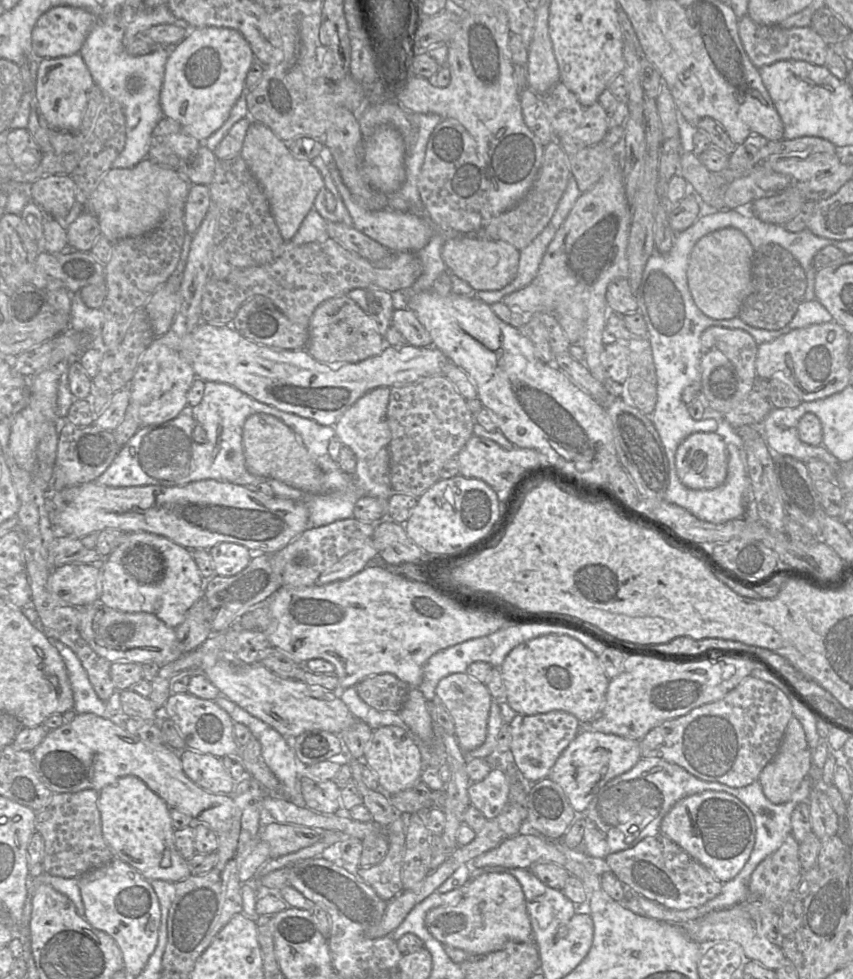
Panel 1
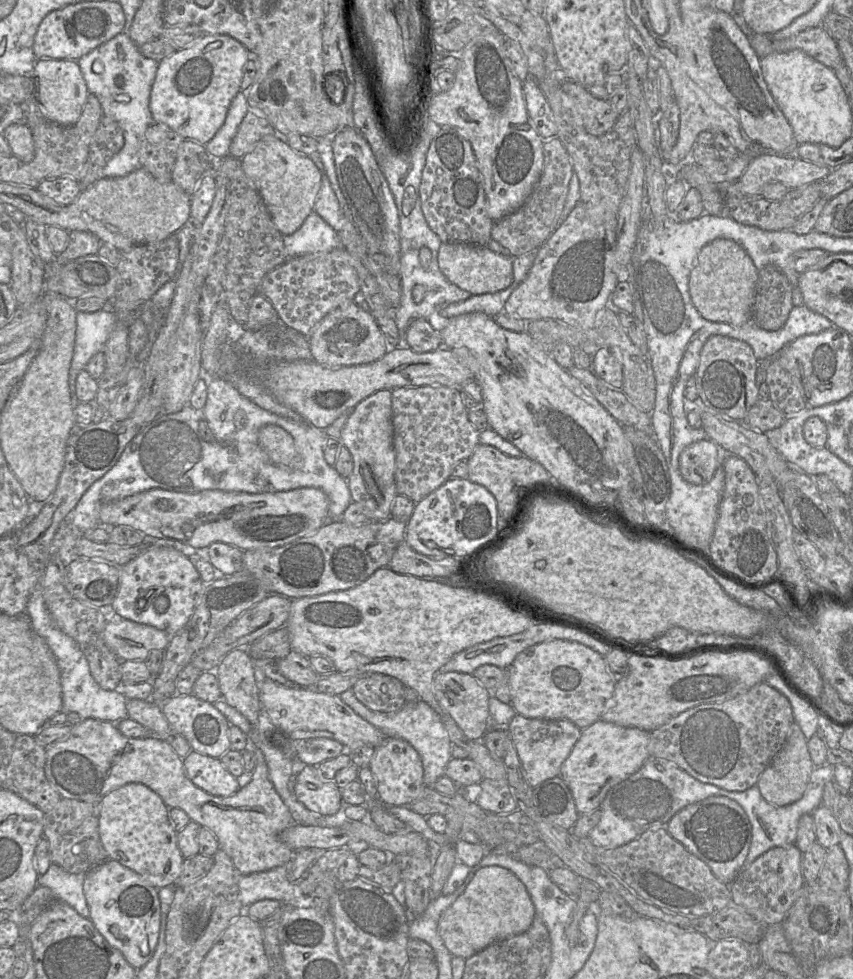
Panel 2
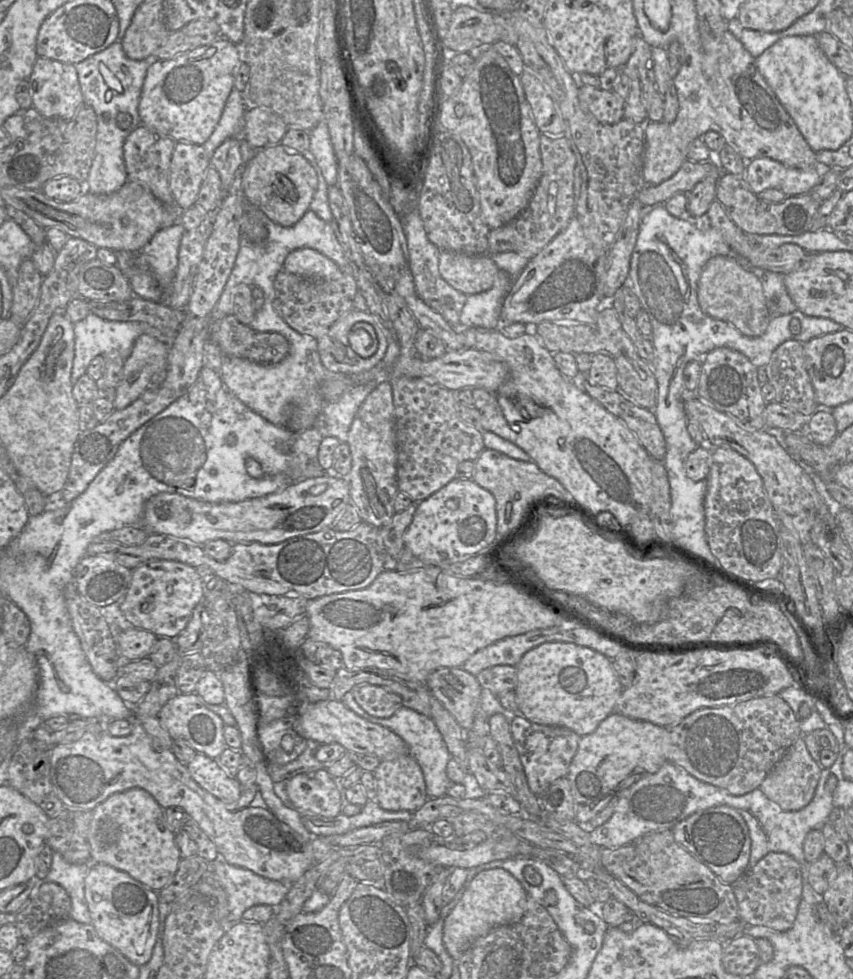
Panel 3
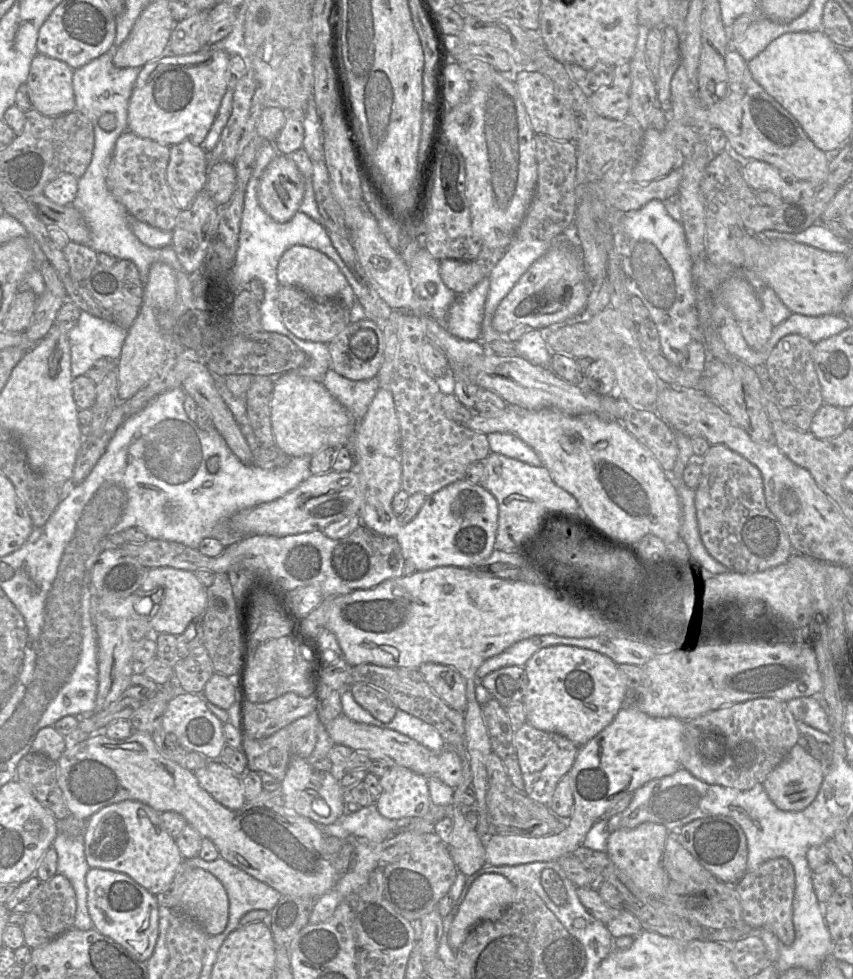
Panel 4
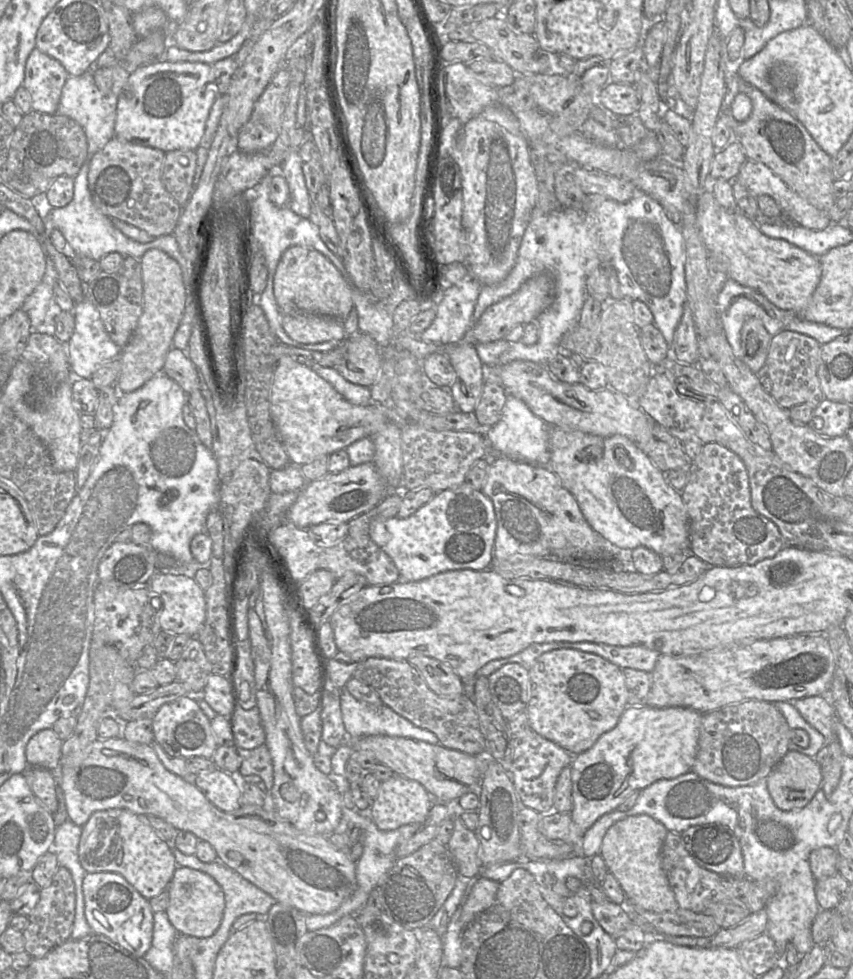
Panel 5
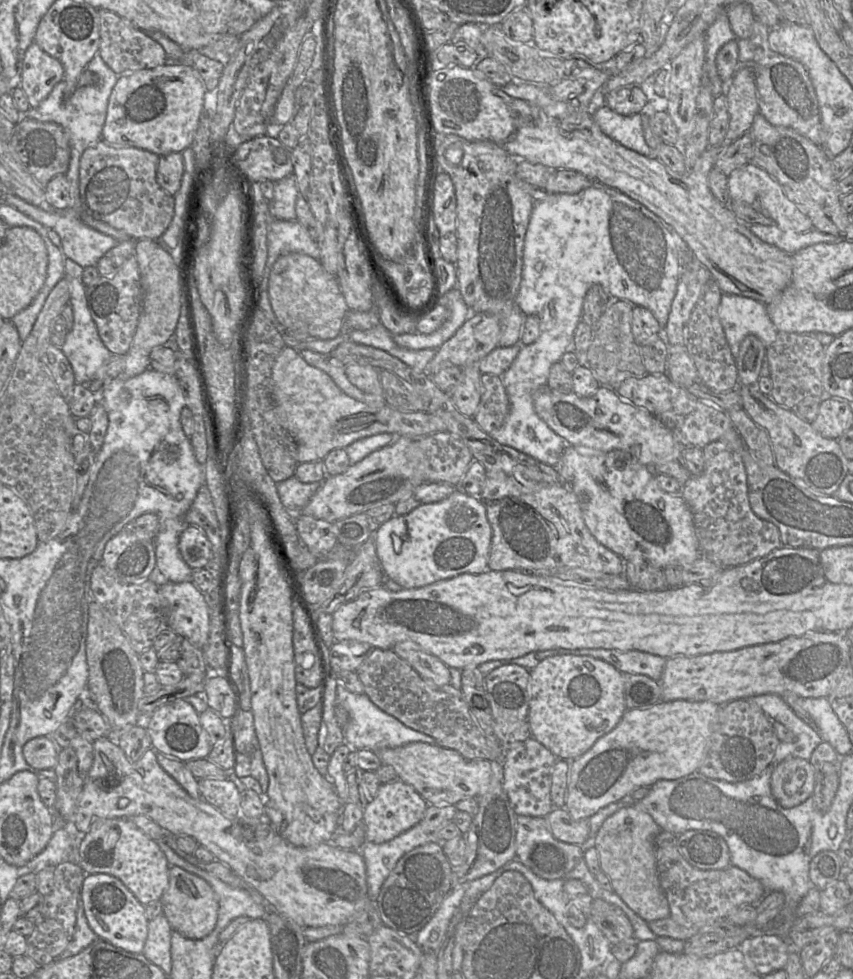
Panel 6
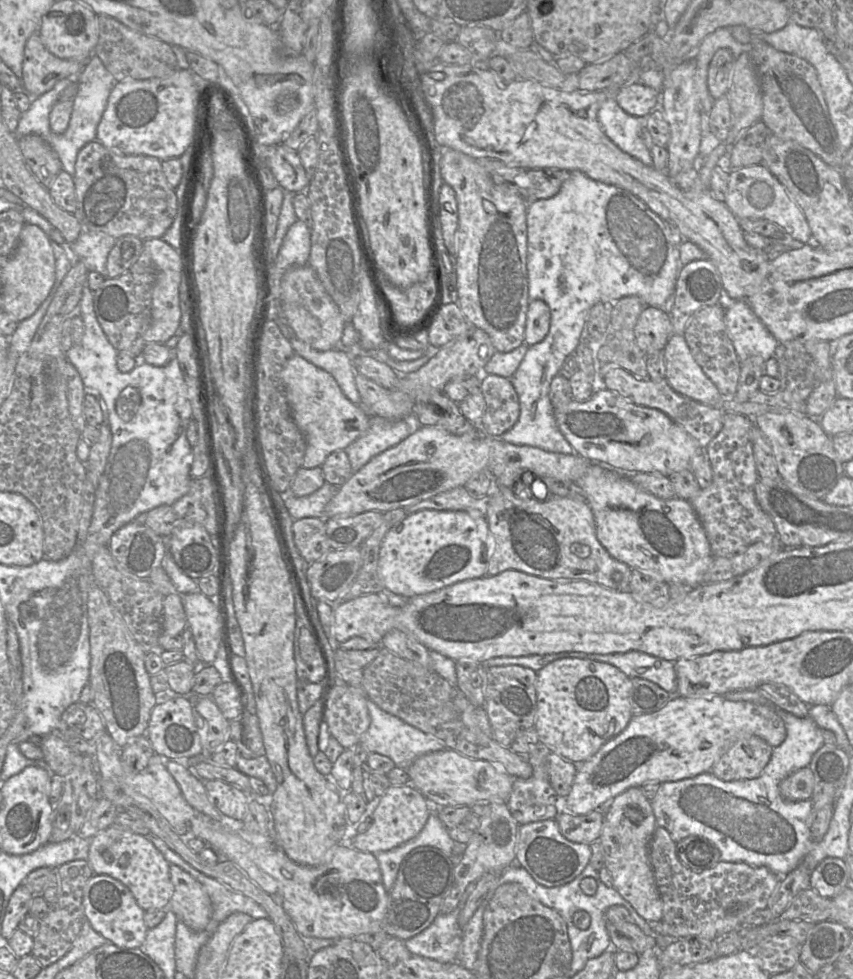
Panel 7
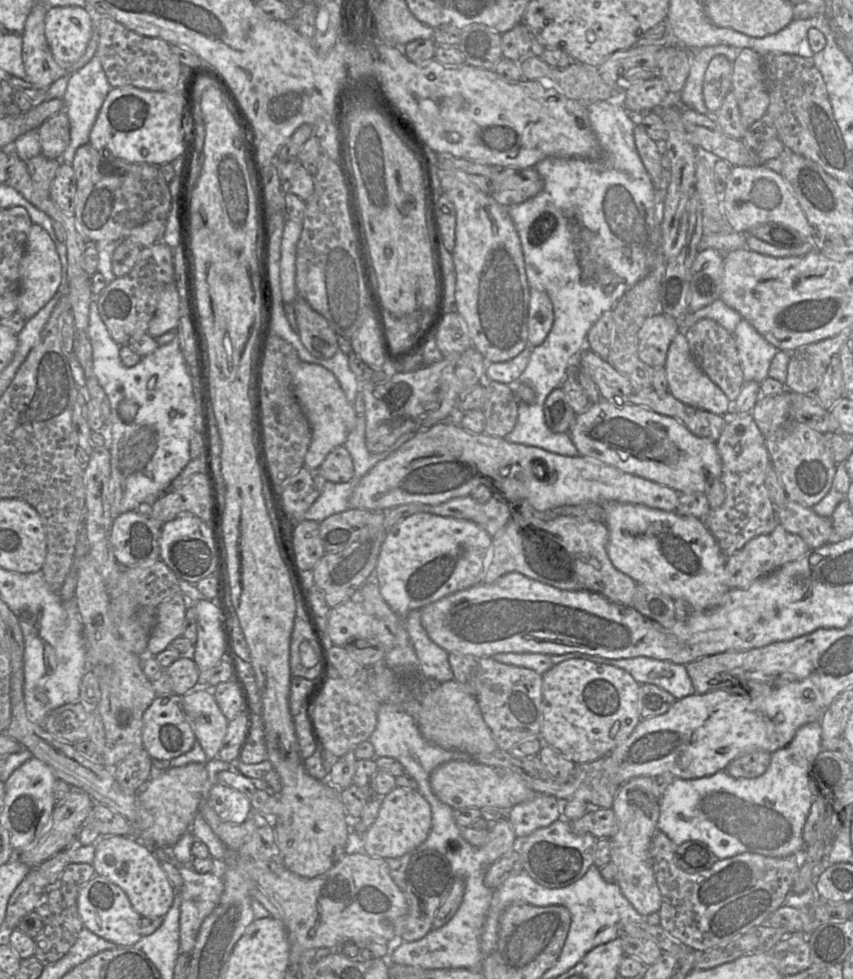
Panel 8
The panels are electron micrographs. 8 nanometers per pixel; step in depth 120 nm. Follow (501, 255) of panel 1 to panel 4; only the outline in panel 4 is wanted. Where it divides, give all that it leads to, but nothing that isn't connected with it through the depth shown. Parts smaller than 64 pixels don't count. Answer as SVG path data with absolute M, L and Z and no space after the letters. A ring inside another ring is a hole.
M455 259L440 260L440 275L448 288L456 294L470 291L484 277L488 277L476 261Z

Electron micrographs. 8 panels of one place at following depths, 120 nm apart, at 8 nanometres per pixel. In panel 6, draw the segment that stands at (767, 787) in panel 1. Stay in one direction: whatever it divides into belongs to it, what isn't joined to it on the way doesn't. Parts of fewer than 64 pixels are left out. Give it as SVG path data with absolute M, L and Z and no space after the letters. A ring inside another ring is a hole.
M787 757L774 767L770 785L778 804L792 808L812 796L815 770L809 760Z

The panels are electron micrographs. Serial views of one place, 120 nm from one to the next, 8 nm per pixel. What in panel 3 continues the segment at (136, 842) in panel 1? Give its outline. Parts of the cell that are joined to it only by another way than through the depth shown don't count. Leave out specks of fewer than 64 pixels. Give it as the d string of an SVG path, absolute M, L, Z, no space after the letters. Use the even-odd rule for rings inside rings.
M142 788L117 792L92 810L88 830L91 861L125 871L159 892L171 882L181 859L174 837L166 826L164 808L149 792Z

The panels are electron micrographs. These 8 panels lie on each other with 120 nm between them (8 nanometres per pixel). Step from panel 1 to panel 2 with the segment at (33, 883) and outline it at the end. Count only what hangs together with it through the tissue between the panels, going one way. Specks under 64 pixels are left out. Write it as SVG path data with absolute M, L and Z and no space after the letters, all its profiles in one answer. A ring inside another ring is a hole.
M51 863L47 872L38 877L38 885L52 890L56 899L74 908L84 918L89 918L90 911L83 892L85 874L66 872Z

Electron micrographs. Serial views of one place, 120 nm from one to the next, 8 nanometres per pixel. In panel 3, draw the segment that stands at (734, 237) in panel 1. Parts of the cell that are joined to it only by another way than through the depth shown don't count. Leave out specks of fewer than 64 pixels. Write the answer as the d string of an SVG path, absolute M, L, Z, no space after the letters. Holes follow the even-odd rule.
M725 256L710 258L703 267L697 284L697 299L705 314L732 324L748 337L761 336L771 319L771 312L758 277Z

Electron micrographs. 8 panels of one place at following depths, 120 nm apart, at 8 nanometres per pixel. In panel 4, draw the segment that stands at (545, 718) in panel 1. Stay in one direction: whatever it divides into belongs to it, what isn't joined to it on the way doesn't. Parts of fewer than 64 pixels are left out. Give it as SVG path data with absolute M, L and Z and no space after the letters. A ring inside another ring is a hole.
M526 722L514 730L513 745L524 781L524 793L539 803L549 804L558 782L569 773L579 746L560 734L538 730Z

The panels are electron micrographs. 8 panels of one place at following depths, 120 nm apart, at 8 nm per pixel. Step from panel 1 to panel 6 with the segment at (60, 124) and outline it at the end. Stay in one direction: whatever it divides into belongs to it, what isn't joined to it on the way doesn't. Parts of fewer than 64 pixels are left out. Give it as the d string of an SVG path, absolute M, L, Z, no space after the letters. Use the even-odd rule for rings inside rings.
M33 42L24 56L20 83L30 107L38 107L63 78L64 68L61 62Z

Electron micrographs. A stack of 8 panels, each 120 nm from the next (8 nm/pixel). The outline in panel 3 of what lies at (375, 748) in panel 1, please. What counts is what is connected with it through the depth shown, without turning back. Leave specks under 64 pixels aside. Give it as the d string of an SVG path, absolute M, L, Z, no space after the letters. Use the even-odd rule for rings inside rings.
M410 754L381 761L373 774L378 785L375 801L384 810L415 812L429 799L422 769Z

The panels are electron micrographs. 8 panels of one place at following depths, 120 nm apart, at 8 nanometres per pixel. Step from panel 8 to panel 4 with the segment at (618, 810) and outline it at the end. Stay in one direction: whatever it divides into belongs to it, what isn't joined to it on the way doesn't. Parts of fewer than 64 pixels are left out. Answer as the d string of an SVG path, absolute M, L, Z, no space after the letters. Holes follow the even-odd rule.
M644 822L632 829L612 832L607 839L606 853L614 865L624 872L637 888L645 893L663 899L670 878L663 867L663 854L668 829L661 824Z

